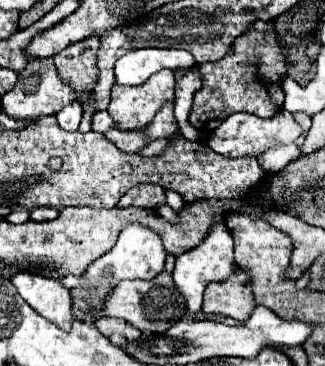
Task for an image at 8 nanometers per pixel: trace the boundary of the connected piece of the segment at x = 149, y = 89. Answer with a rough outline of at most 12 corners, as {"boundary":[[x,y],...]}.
{"boundary":[[158,71],[138,87],[116,83],[108,113],[116,129],[150,125],[174,103],[174,77]]}

